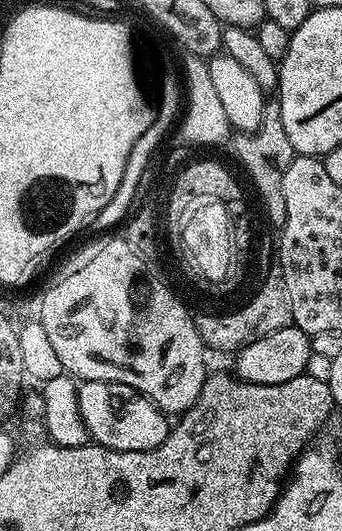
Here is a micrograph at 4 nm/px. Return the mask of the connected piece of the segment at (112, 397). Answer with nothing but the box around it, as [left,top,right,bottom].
[77,380,170,452]

